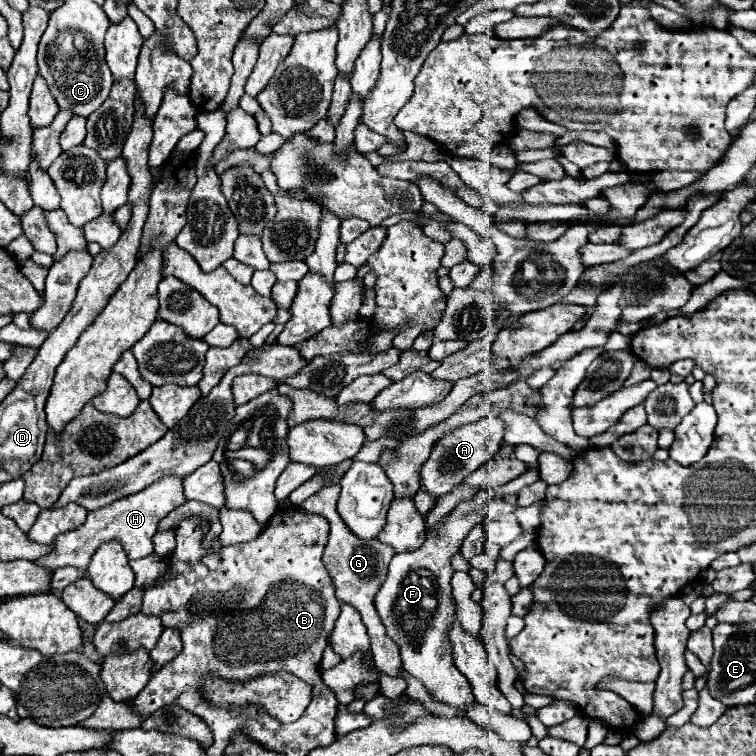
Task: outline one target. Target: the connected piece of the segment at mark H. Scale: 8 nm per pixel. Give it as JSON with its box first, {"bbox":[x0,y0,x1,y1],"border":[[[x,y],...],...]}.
{"bbox":[35,476,185,572],"border":[[[167,476],[165,480],[159,480],[157,484],[151,484],[149,488],[145,488],[137,494],[131,494],[131,496],[121,498],[121,500],[105,506],[105,508],[89,512],[83,526],[57,536],[55,542],[51,544],[51,552],[37,558],[35,564],[43,566],[49,572],[55,572],[63,566],[73,566],[73,568],[79,568],[79,570],[87,570],[93,552],[103,542],[109,542],[109,540],[121,540],[121,544],[123,544],[125,552],[129,554],[129,558],[145,558],[153,552],[151,538],[157,532],[159,520],[163,520],[171,510],[175,510],[183,502],[185,502],[183,480]]]}

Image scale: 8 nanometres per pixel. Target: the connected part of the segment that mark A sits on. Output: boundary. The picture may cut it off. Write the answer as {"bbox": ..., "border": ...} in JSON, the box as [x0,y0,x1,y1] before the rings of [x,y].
{"bbox":[419,416,505,498],"border":[[[487,416],[487,418],[477,420],[473,424],[463,424],[457,430],[445,434],[433,446],[431,456],[427,458],[427,462],[419,470],[421,488],[425,488],[435,498],[451,492],[451,488],[455,484],[461,484],[463,478],[467,478],[481,464],[485,464],[485,460],[493,458],[499,452],[501,442],[503,442],[503,434],[505,434],[505,422],[501,418],[495,418],[495,416]]]}

